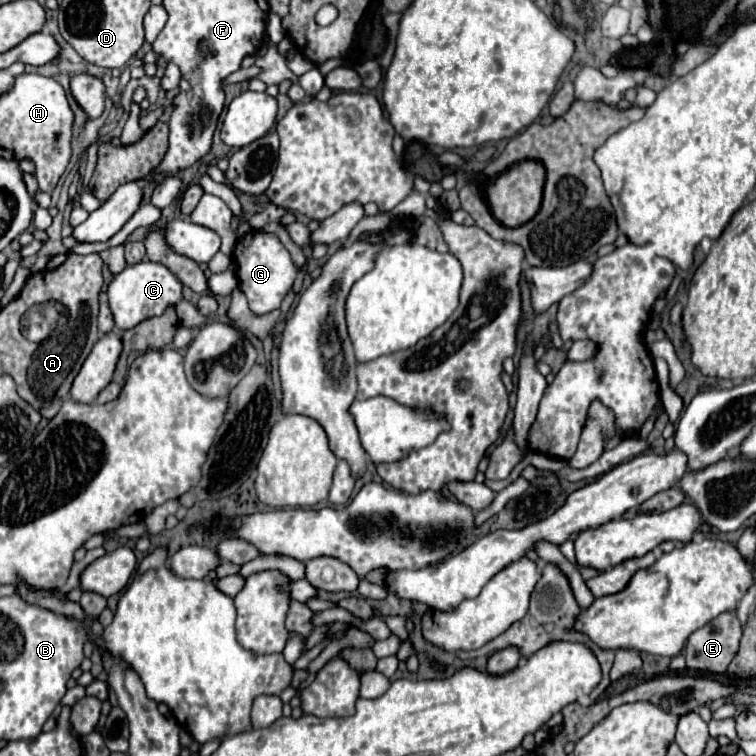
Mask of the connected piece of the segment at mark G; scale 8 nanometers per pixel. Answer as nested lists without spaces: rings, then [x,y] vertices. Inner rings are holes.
[[[253,230],[247,236],[243,236],[237,246],[235,246],[235,254],[233,260],[237,264],[237,278],[239,278],[239,286],[245,292],[247,300],[249,300],[249,308],[253,314],[267,314],[275,308],[281,306],[283,296],[287,294],[287,290],[293,286],[295,282],[295,264],[287,252],[287,248],[279,242],[279,238],[275,234],[267,234],[261,230]]]

